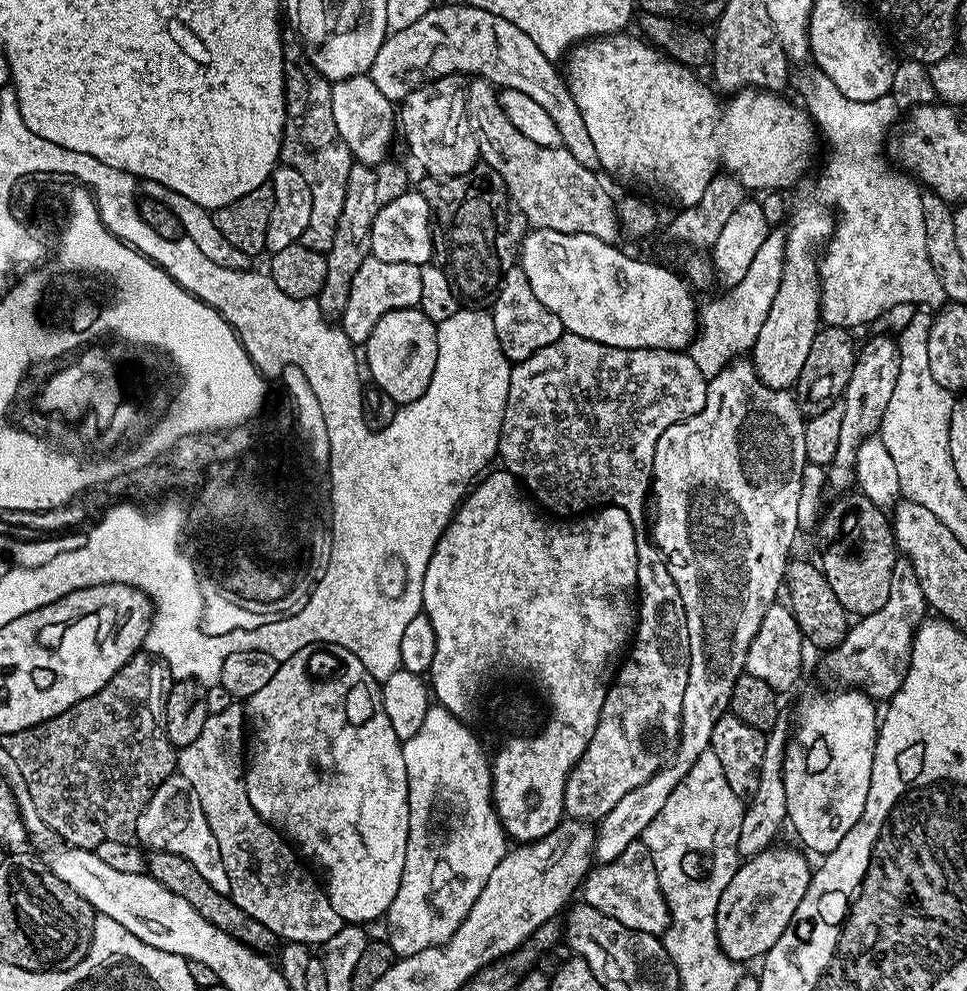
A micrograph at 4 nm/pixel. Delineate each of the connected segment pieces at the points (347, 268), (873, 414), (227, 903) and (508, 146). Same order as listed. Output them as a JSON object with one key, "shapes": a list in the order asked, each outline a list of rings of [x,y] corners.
{"shapes":[[[[385,161],[379,168],[373,165],[353,163],[348,175],[348,182],[344,191],[344,202],[336,217],[334,236],[330,250],[327,249],[326,282],[316,299],[326,314],[341,313],[346,304],[349,290],[352,288],[352,278],[357,270],[364,264],[371,247],[373,220],[378,210],[386,202],[393,201],[404,192],[409,191],[407,172],[398,164]]],[[[880,334],[873,340],[859,345],[850,382],[846,382],[842,403],[842,431],[838,433],[838,448],[834,450],[832,463],[826,468],[826,484],[829,489],[848,490],[856,479],[856,451],[867,436],[879,433],[883,412],[893,397],[895,379],[899,376],[900,358],[897,341],[891,335]]],[[[149,851],[146,856],[146,872],[147,875],[153,876],[159,884],[166,886],[166,890],[174,890],[174,894],[178,894],[178,898],[186,898],[186,902],[190,902],[190,906],[194,906],[194,910],[198,910],[198,914],[202,914],[202,918],[206,918],[214,926],[218,926],[218,930],[230,934],[240,944],[251,948],[253,952],[268,954],[271,953],[272,947],[274,947],[273,949],[277,947],[278,938],[271,930],[262,926],[262,922],[258,922],[258,918],[250,918],[250,914],[246,914],[246,910],[242,910],[242,906],[238,906],[232,901],[231,895],[227,891],[221,890],[213,881],[202,878],[202,874],[198,874],[196,867],[190,862],[186,862],[186,858],[169,852]]],[[[472,78],[466,84],[468,101],[466,110],[470,118],[470,130],[478,142],[480,160],[487,167],[495,170],[508,187],[511,203],[520,207],[520,212],[529,220],[532,228],[549,228],[566,234],[581,232],[594,234],[611,241],[612,223],[617,223],[617,209],[614,197],[600,185],[600,180],[593,169],[582,166],[574,154],[567,152],[563,146],[547,148],[530,142],[510,122],[500,104],[497,89],[490,81]]]]}

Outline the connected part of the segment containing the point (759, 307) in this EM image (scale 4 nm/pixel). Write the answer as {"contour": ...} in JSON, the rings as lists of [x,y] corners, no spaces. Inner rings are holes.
{"contour":[[[780,230],[769,231],[768,237],[758,248],[756,256],[752,258],[744,278],[735,288],[729,289],[729,294],[712,300],[699,307],[697,313],[697,333],[688,347],[691,360],[704,378],[709,380],[717,376],[729,362],[741,354],[751,351],[753,342],[766,317],[770,312],[774,294],[777,293],[784,273],[785,238],[787,233]]]}

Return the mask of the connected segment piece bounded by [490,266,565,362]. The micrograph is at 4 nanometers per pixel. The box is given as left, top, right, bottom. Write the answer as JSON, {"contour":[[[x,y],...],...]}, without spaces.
{"contour":[[[512,266],[505,271],[498,291],[495,293],[496,305],[490,308],[494,330],[498,334],[500,343],[504,345],[504,355],[509,361],[524,360],[536,349],[548,346],[550,342],[565,335],[562,322],[538,298],[534,298],[534,290],[530,290],[530,282],[519,266]]]}

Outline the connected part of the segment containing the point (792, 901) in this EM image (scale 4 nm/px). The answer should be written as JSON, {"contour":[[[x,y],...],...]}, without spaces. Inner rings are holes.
{"contour":[[[773,846],[757,856],[747,857],[736,869],[734,878],[730,878],[730,886],[722,890],[718,910],[714,913],[714,927],[720,949],[730,959],[759,961],[770,946],[784,936],[786,926],[790,926],[794,918],[794,910],[798,910],[798,902],[806,895],[814,871],[813,865],[808,865],[809,857],[800,852]]]}

